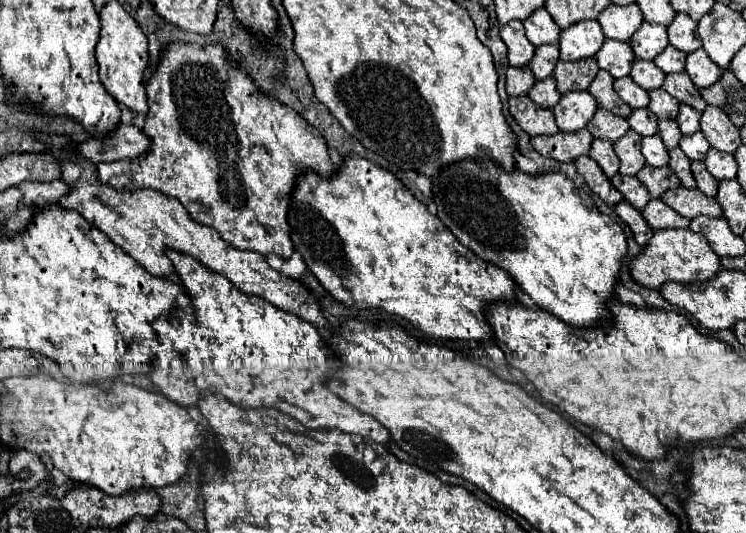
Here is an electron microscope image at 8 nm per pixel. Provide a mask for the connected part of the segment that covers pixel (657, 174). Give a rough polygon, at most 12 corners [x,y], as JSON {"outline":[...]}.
{"outline":[[644,165],[636,177],[658,199],[680,179],[670,167]]}

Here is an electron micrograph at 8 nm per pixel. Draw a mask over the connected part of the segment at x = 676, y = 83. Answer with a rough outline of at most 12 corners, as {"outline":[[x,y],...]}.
{"outline":[[684,71],[666,75],[662,89],[680,103],[706,109]]}

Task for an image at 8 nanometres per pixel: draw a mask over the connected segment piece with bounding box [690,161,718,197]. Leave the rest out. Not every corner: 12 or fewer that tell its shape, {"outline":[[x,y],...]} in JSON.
{"outline":[[702,161],[690,169],[696,189],[708,197],[718,191],[718,181],[706,171]]}

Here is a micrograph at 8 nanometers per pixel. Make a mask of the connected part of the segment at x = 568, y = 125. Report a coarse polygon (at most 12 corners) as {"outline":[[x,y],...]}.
{"outline":[[570,91],[552,111],[560,131],[580,131],[598,103],[588,91]]}

